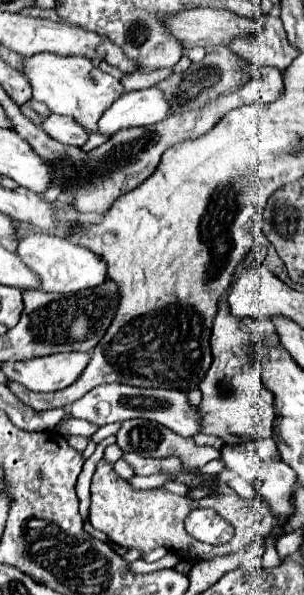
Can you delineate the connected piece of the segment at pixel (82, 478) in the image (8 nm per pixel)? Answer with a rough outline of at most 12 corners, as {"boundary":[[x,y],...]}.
{"boundary":[[107,437],[85,461],[77,479],[77,495],[81,501],[81,517],[89,517],[89,483],[95,463],[103,457],[107,445],[115,437]]}

